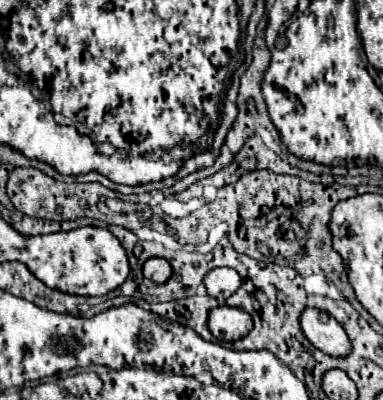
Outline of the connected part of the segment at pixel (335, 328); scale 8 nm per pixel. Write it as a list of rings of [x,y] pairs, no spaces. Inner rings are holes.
[[[306,308],[300,316],[300,326],[312,346],[322,350],[324,354],[346,356],[352,350],[350,340],[336,318],[318,308]]]

